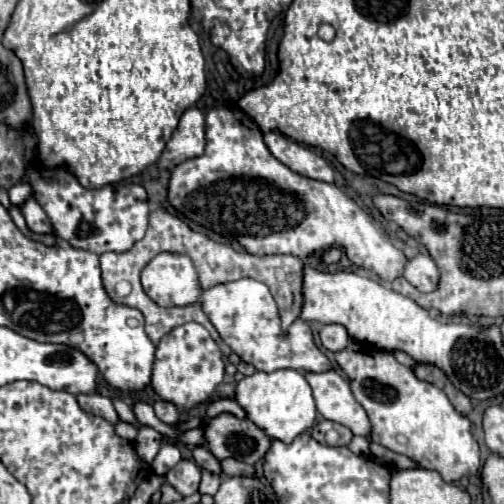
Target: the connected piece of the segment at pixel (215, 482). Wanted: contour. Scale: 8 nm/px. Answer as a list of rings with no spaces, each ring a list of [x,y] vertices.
[[[203,470],[203,478],[201,478],[201,486],[199,486],[199,492],[201,494],[209,494],[209,496],[215,496],[217,494],[217,488],[219,488],[221,480],[219,476]]]

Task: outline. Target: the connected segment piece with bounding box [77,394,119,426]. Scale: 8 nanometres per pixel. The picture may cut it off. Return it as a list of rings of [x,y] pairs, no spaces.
[[[79,394],[77,400],[79,400],[79,406],[83,410],[97,414],[97,416],[103,416],[113,426],[119,422],[119,414],[115,412],[111,398],[105,398],[105,396],[99,396],[99,394]]]

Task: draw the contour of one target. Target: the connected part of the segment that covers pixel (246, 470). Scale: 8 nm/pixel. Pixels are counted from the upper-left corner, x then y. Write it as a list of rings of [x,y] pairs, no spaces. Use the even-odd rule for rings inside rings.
[[[223,460],[221,468],[223,468],[225,476],[245,476],[245,474],[255,476],[255,468],[245,462],[239,462],[239,460]]]

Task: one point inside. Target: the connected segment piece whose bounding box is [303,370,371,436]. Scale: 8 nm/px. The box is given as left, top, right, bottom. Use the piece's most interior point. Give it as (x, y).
(335, 402)

